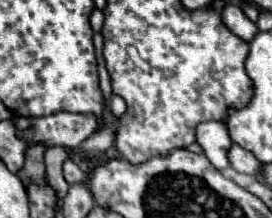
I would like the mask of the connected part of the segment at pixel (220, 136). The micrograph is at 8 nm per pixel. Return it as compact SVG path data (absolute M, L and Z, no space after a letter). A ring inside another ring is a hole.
M201 122L197 126L197 144L203 148L207 160L217 168L223 170L229 166L225 152L233 144L229 132L223 122Z

